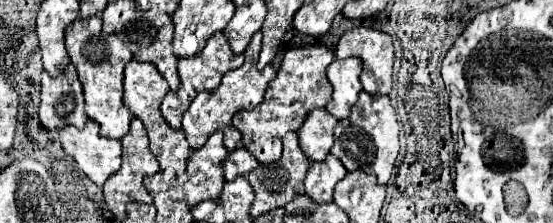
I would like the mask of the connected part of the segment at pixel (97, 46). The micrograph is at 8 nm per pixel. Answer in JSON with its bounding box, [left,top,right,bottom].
[67,17,133,139]

